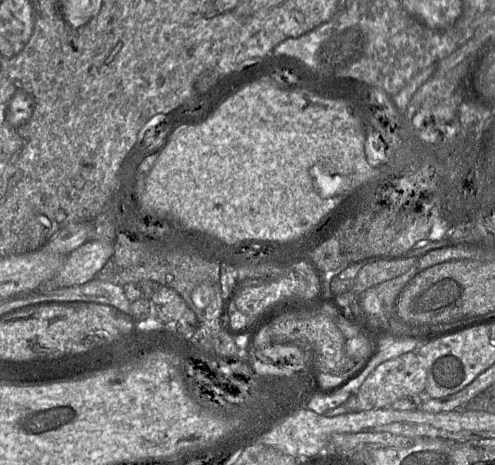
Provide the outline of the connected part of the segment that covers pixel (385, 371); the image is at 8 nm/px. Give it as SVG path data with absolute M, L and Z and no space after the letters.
M408 352L378 365L360 386L357 397L362 411L391 408L402 397L423 394L427 386L427 373L415 352Z

